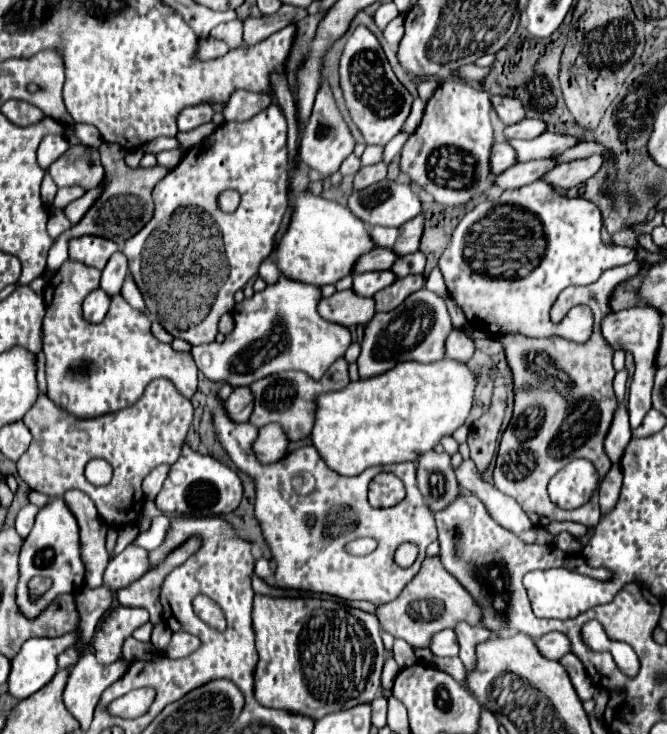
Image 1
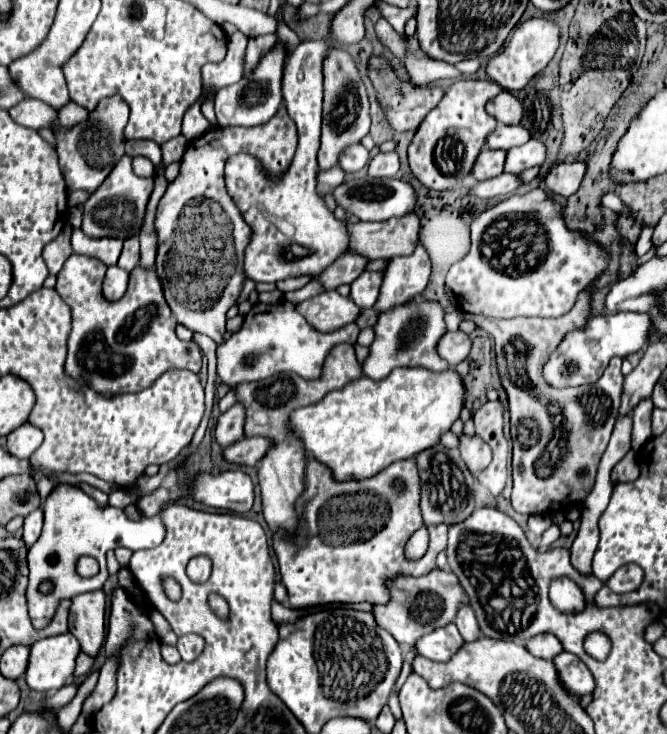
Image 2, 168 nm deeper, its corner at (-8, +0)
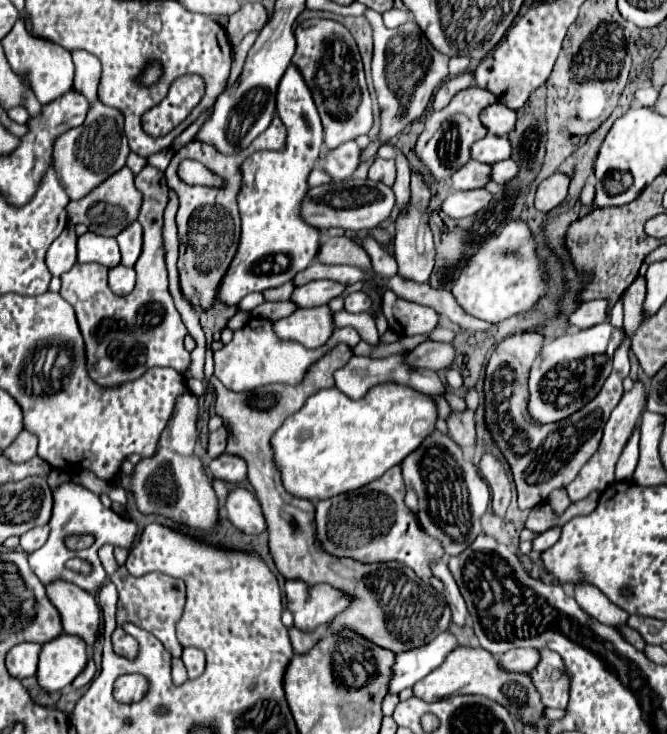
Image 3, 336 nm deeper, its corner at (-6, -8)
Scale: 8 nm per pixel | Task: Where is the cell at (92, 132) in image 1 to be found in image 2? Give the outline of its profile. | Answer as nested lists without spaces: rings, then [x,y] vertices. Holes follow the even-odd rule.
[[[70,102],[70,104],[66,104],[64,108],[58,110],[58,120],[64,128],[74,128],[76,124],[84,122],[86,118],[88,118],[88,112],[84,112],[84,108],[80,108],[74,102]]]

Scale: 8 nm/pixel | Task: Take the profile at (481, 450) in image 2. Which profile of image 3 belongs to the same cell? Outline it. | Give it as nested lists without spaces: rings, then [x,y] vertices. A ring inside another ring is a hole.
[[[466,408],[464,412],[456,412],[452,410],[452,414],[446,418],[448,424],[448,434],[450,438],[466,448],[472,450],[476,444],[476,430],[474,430],[474,412],[470,408]]]

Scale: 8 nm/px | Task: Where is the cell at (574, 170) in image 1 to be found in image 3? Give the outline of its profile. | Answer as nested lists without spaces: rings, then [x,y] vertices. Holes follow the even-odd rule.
[[[556,172],[550,178],[546,178],[536,190],[536,198],[534,198],[536,210],[550,212],[552,208],[556,208],[566,198],[568,184],[570,184],[570,178],[566,174]]]

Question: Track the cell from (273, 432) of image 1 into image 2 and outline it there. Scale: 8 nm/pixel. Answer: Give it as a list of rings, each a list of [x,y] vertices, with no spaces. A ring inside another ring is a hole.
[[[244,436],[242,440],[224,448],[224,458],[246,466],[256,466],[260,464],[260,456],[264,456],[266,450],[268,450],[268,440],[264,440],[264,436],[252,436],[252,438]]]

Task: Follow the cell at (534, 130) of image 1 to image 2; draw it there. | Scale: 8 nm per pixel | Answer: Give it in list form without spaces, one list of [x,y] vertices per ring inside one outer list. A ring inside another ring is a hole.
[[[498,124],[498,128],[488,136],[488,146],[490,148],[500,148],[500,150],[510,150],[514,146],[522,146],[530,140],[530,132],[522,126],[506,126],[506,124]]]

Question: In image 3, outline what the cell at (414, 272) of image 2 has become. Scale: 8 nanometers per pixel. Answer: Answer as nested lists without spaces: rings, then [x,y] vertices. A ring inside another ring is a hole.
[[[412,172],[410,200],[396,220],[394,256],[396,256],[396,262],[398,262],[398,274],[402,274],[404,278],[410,278],[410,280],[416,280],[416,282],[428,282],[430,272],[434,268],[436,252],[434,252],[432,230],[430,230],[430,224],[428,224],[430,198],[432,198],[432,192],[430,192],[430,186],[424,182],[424,176],[420,172]]]

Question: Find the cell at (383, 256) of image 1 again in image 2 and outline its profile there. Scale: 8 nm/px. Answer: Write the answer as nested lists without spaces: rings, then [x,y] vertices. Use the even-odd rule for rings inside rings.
[[[346,252],[318,280],[324,284],[326,290],[334,290],[340,284],[352,284],[366,270],[368,262],[370,262],[368,258],[356,252]]]

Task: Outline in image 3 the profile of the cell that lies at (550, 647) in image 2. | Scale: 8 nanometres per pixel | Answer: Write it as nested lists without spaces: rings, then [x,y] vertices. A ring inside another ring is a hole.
[[[514,648],[506,654],[498,656],[498,664],[506,672],[530,672],[538,664],[538,650],[536,648]]]

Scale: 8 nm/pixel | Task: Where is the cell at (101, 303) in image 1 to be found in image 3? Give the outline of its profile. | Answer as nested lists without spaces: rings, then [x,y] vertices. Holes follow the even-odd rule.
[[[118,264],[118,266],[110,268],[108,282],[110,282],[110,288],[114,294],[118,294],[118,296],[130,294],[134,288],[134,282],[136,282],[136,272],[134,272],[134,268],[126,268],[126,266]]]

